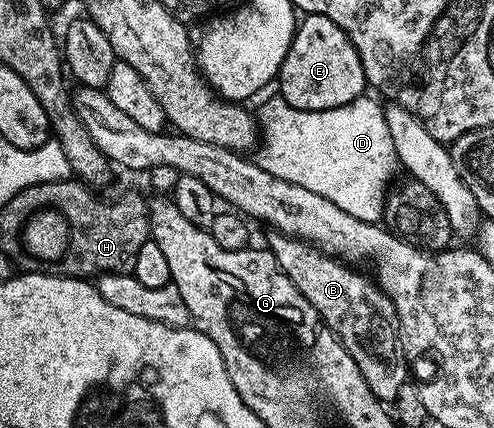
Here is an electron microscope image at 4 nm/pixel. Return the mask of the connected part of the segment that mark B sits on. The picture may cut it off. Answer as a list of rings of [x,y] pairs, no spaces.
[[[272,233],[269,249],[277,264],[293,280],[293,284],[313,304],[319,318],[330,326],[341,345],[353,356],[365,384],[384,404],[394,403],[401,384],[409,381],[409,363],[401,345],[399,321],[395,319],[395,309],[384,290],[370,277],[358,274],[354,265],[348,264],[319,250],[301,238],[291,238],[287,234]]]

